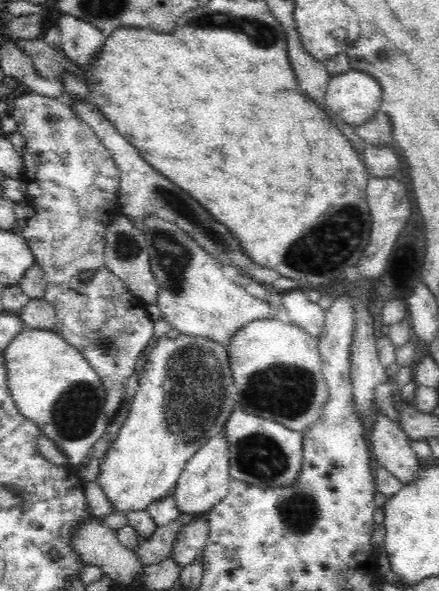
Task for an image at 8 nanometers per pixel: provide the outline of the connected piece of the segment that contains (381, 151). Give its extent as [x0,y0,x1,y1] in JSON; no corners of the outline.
[361,145,401,179]

